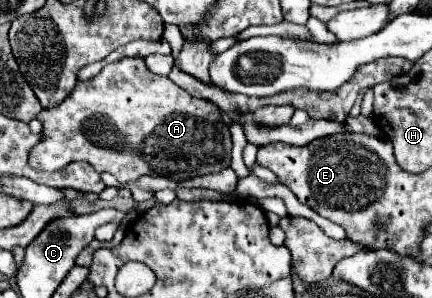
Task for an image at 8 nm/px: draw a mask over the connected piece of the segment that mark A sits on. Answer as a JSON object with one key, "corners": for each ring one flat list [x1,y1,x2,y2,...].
{"corners":[[123,58,107,64,101,74,87,82,77,80,73,92,59,106,41,110,37,118,43,122,45,140,31,150,29,164,43,172,55,172,69,162,83,160,97,172,113,174,119,182,131,182,139,176,187,180,193,176,221,172,231,164,231,136,229,128,221,122,217,106,207,100,193,98,167,76,153,74,145,66,143,58]]}

